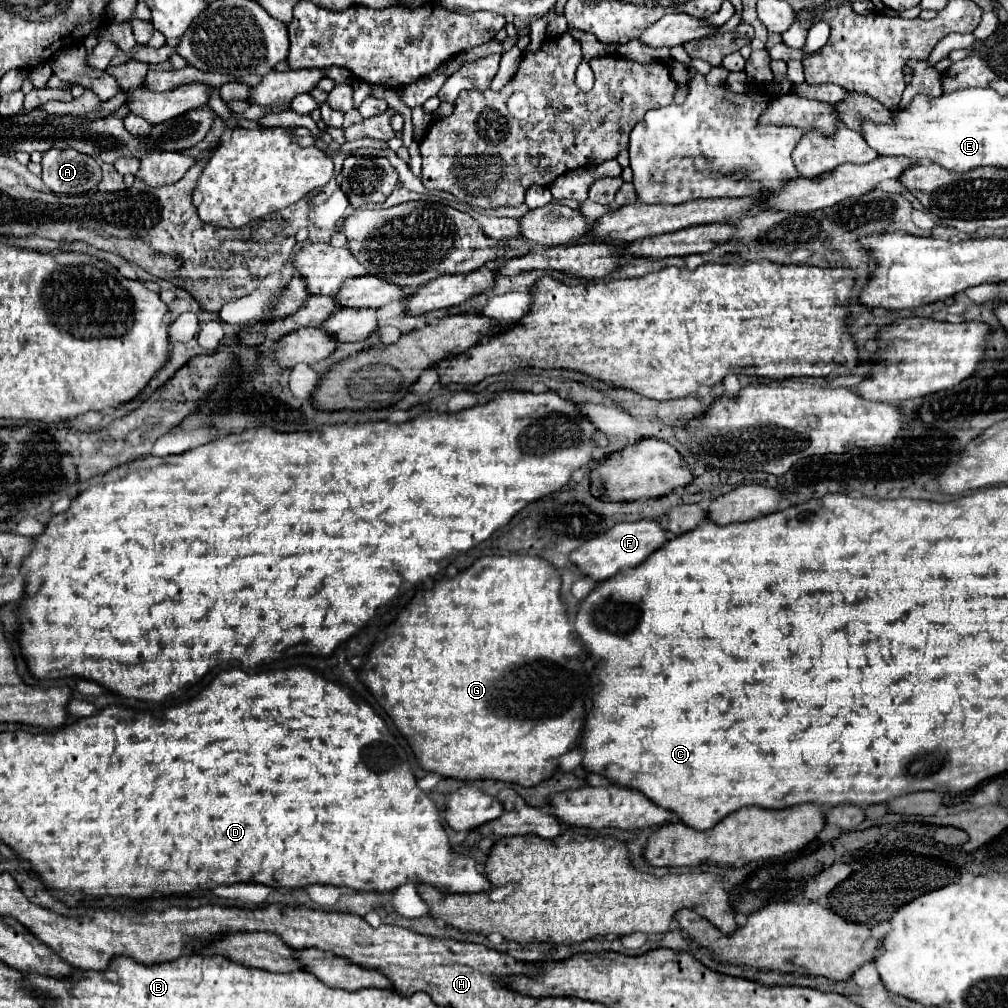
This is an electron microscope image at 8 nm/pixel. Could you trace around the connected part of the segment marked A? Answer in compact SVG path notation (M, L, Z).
M50 149L42 155L42 181L54 193L82 195L98 187L102 169L90 155L74 149Z

